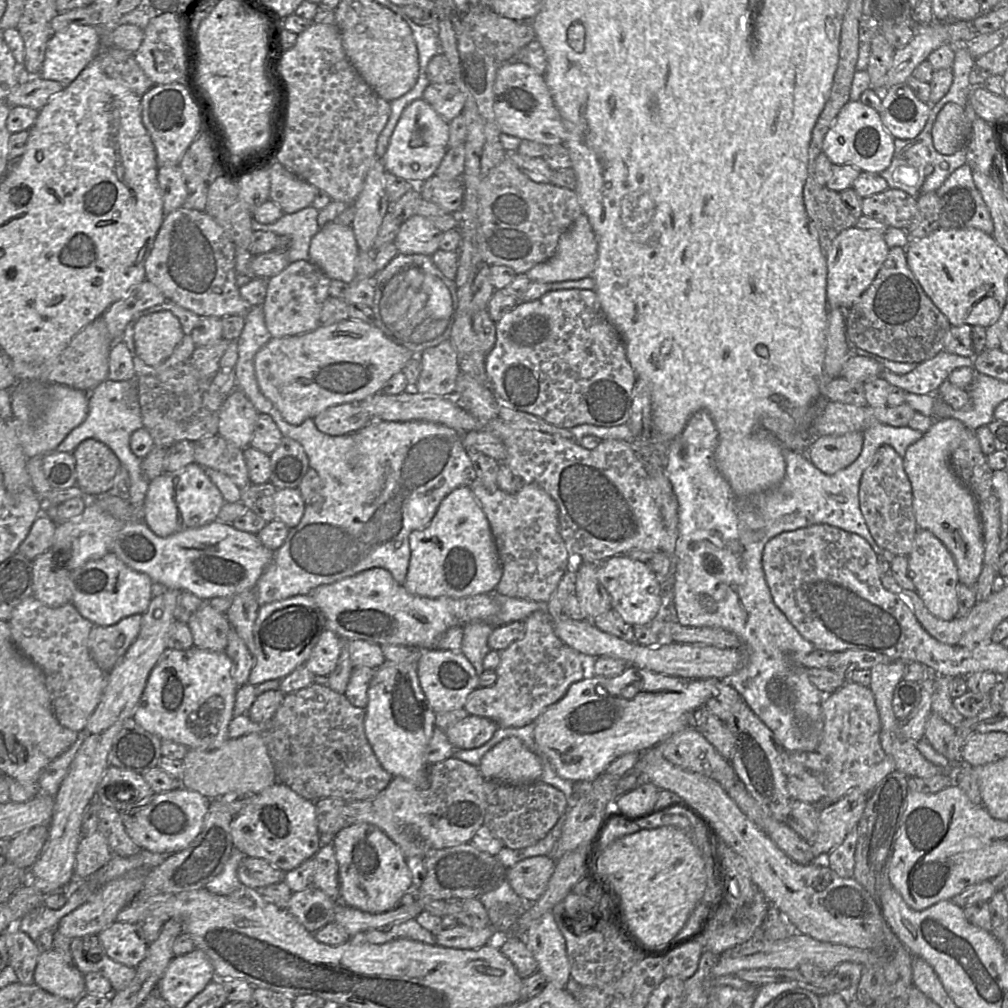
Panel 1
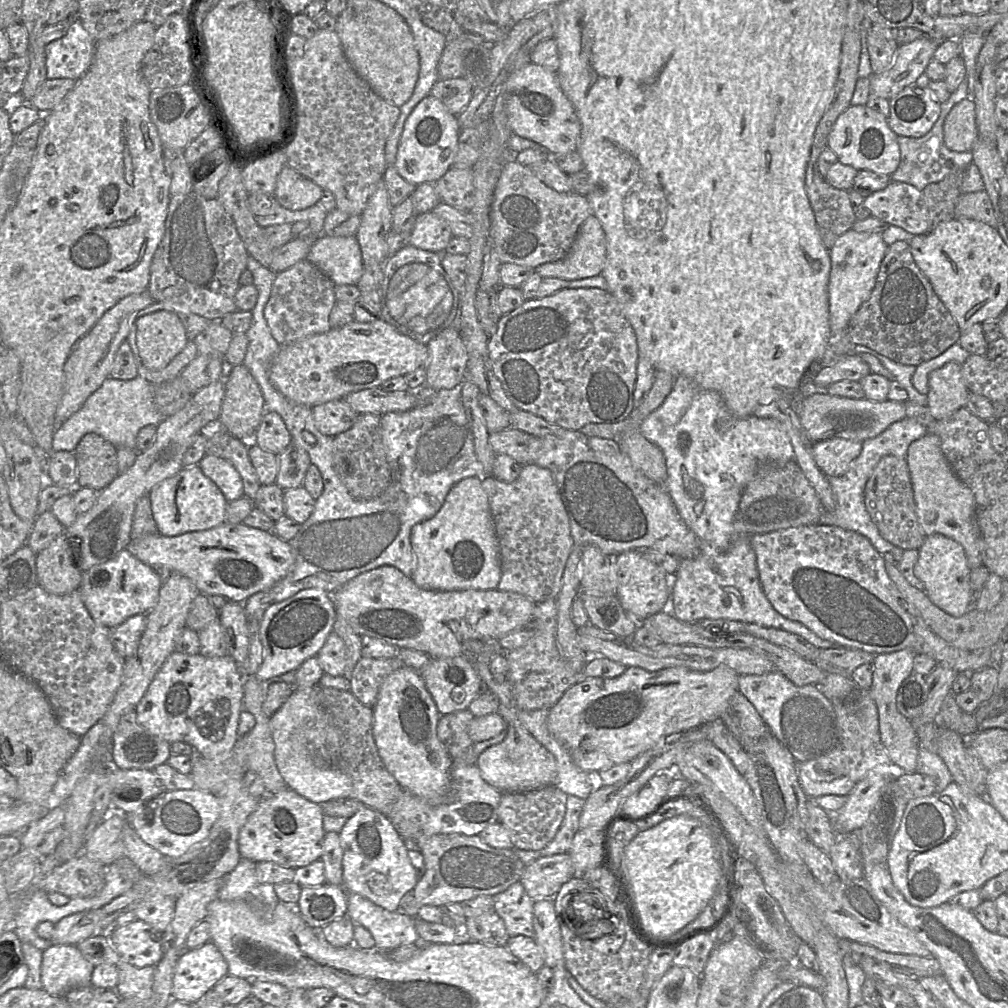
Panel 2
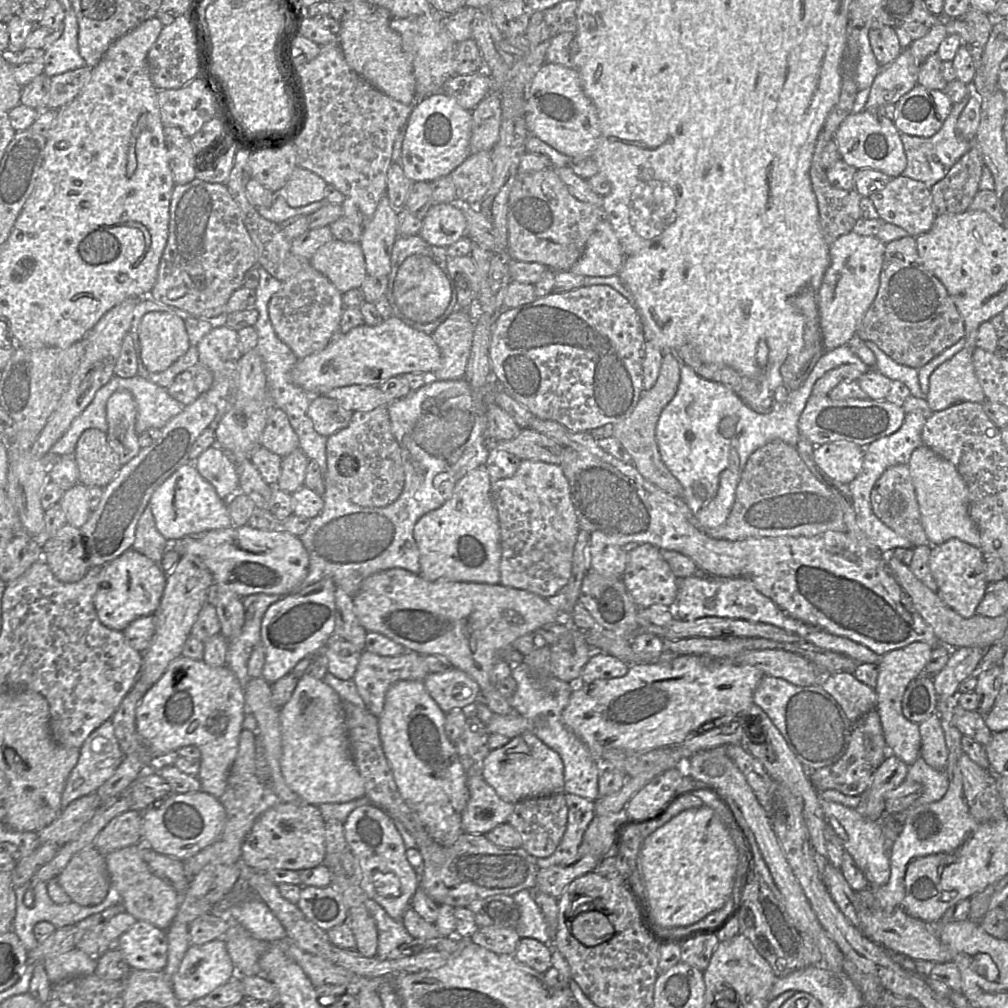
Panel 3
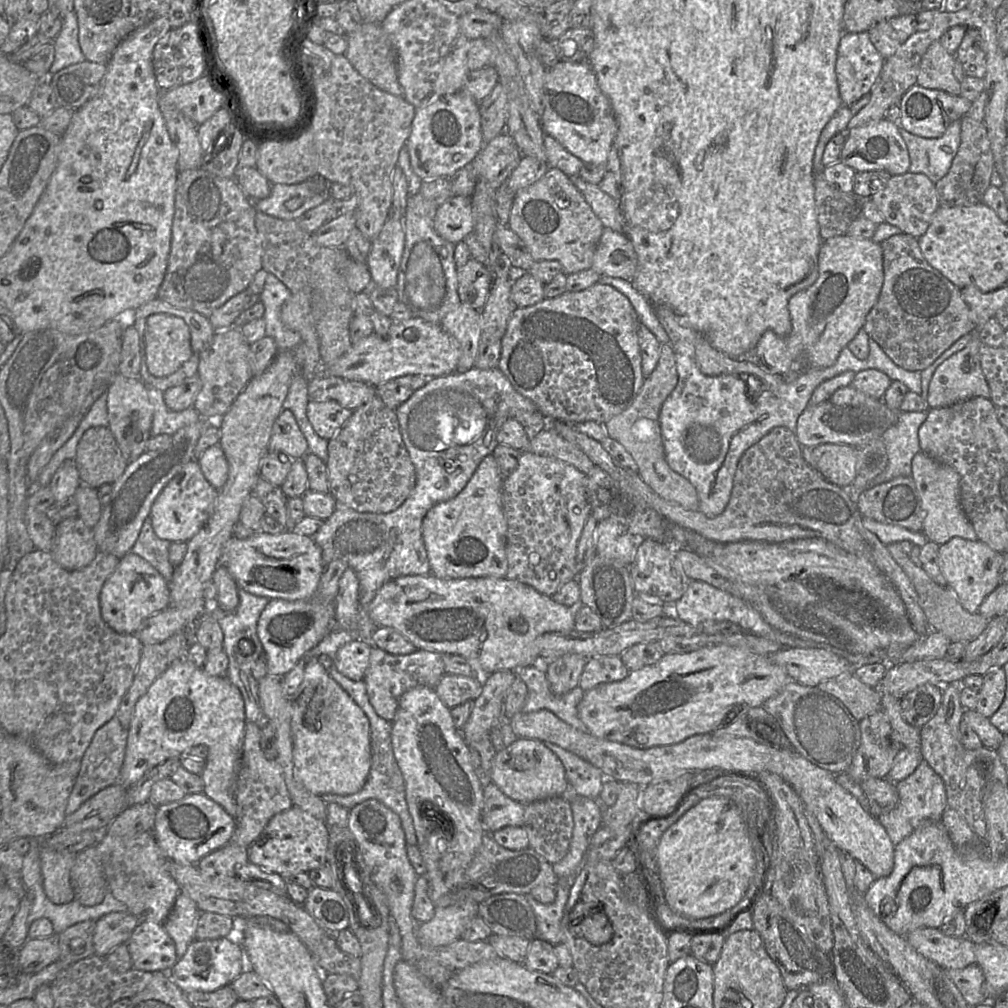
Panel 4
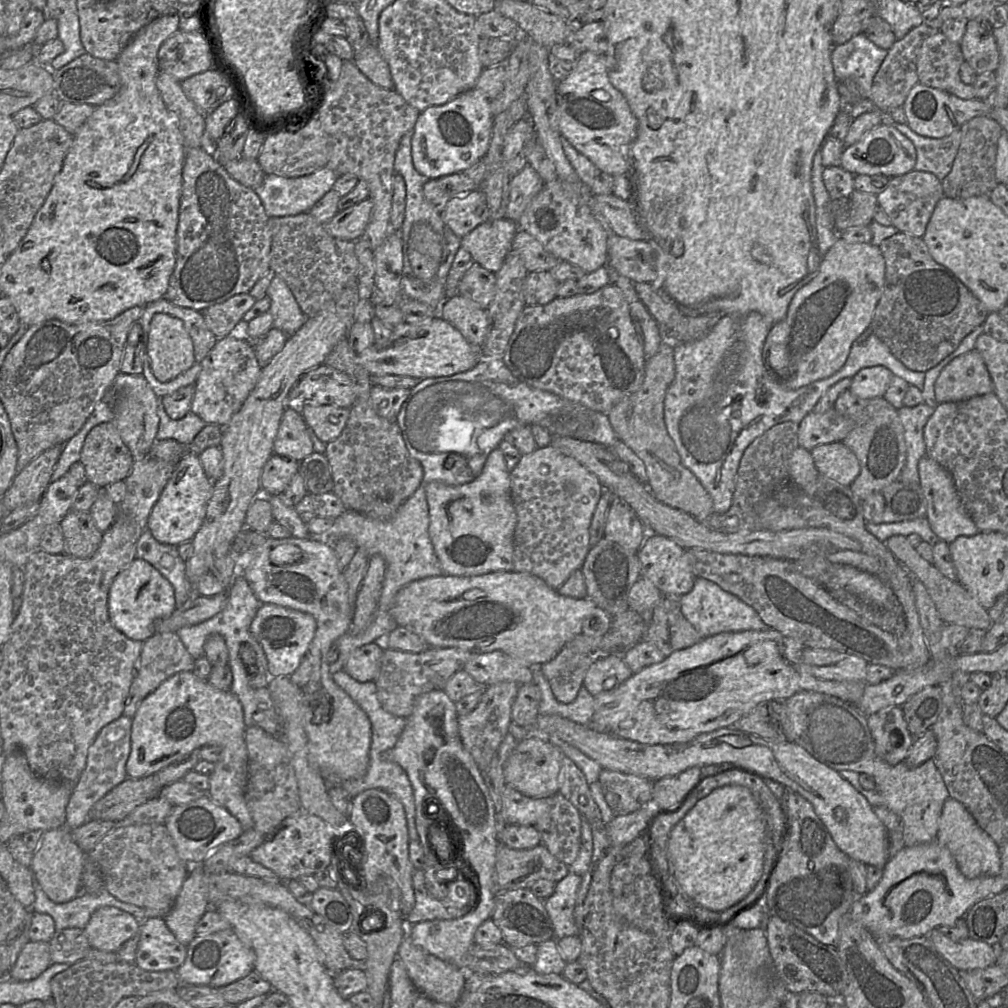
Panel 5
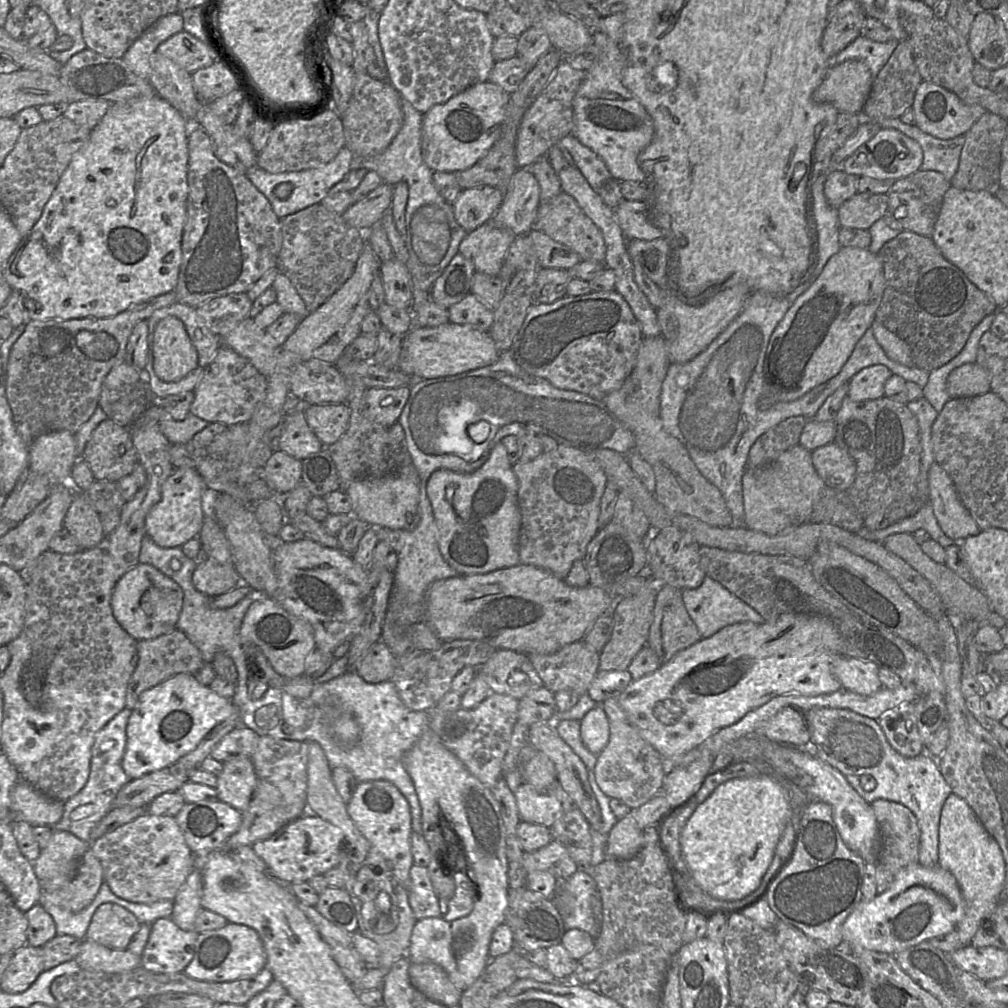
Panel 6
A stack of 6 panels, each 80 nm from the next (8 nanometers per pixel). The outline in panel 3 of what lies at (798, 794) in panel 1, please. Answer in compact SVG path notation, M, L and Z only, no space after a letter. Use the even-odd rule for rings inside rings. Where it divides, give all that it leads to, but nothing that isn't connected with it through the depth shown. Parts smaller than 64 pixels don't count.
M877 708L853 722L853 732L845 754L833 765L809 770L809 779L818 793L836 790L847 796L859 796L872 783L873 775L889 755Z

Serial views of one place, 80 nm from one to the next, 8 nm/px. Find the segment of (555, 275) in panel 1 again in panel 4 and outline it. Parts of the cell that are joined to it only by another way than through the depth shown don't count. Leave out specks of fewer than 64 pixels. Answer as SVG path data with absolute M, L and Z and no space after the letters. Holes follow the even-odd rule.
M603 229L591 269L601 276L618 277L631 282L638 264L634 247L624 233Z

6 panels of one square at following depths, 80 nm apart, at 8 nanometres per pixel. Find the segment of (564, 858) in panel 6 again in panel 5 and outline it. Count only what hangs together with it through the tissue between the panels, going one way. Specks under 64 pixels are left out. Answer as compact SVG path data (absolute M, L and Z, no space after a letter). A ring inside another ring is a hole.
M500 842L497 848L495 886L498 891L529 889L541 879L558 883L569 873L569 865L558 860L543 845L520 850Z

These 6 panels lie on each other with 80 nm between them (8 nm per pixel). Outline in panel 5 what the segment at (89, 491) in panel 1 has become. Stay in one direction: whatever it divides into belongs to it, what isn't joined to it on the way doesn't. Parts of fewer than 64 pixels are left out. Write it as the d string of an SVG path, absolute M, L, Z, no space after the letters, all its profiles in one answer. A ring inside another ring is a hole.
M110 421L98 424L89 431L79 462L84 466L87 482L105 487L124 480L134 461L115 424Z

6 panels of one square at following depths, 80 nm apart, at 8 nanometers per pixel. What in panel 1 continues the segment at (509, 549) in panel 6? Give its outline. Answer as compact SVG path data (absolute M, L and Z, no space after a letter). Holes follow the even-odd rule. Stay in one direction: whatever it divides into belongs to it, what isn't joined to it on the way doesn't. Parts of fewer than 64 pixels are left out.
M469 486L449 493L440 503L431 522L409 535L411 557L404 587L412 594L428 597L464 598L496 590L503 575L501 560L490 524Z

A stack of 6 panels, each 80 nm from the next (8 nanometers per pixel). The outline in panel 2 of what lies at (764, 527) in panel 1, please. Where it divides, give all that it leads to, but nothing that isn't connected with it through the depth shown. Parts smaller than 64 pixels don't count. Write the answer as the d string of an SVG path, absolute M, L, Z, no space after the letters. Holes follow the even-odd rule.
M677 375L671 392L663 403L643 420L640 432L663 452L667 468L664 487L679 516L694 532L699 542L699 554L692 559L681 559L677 572L671 578L675 618L685 623L695 623L703 619L743 621L799 635L817 648L839 647L820 638L800 622L784 617L772 606L760 583L750 535L738 534L734 528L742 490L757 468L763 462L796 461L784 425L776 419L756 415L737 417L728 409L718 392L700 389L688 377ZM906 416L904 419L891 424L879 435L865 439L862 442L862 451L860 455L851 463L849 469L841 476L827 477L831 486L835 506L832 511L827 511L823 508L823 512L818 519L818 524L837 526L845 530L859 533L865 536L872 546L882 555L888 553L888 551L893 548L898 548L883 539L877 526L873 523L865 507L864 489L875 466L883 456L895 455L905 458L906 460L909 445L913 441L923 437L927 432L926 426ZM775 670L762 675L740 675L738 691L752 703L773 735L798 763L825 756L836 747L839 730L835 705L818 685L797 686Z

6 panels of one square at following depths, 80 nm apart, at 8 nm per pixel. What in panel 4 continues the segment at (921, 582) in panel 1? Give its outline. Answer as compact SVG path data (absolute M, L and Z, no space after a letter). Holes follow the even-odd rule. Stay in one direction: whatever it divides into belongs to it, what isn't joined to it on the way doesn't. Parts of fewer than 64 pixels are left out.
M953 537L946 544L940 545L938 566L949 587L958 598L963 608L969 613L978 613L984 599L1001 584L1000 568L1005 554L994 551L980 540L971 541Z

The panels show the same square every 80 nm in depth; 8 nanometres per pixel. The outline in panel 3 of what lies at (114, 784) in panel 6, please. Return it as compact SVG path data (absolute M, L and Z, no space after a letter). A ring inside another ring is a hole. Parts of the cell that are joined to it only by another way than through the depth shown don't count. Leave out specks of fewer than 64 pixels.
M108 720L94 730L81 746L78 762L71 771L62 794L63 808L79 798L96 793L99 787L113 776L123 757L124 754L115 736L113 723Z

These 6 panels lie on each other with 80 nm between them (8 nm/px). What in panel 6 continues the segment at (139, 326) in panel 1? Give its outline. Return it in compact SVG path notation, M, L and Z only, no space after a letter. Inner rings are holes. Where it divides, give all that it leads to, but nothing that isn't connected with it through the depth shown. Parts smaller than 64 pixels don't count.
M168 316L153 333L154 371L164 382L179 381L199 366L198 354L183 322Z

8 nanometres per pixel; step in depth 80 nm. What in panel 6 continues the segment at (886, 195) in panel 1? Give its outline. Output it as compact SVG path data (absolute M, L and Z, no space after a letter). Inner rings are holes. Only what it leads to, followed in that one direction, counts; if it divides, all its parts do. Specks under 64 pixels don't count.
M918 170L906 178L893 182L887 193L888 213L900 222L905 231L930 237L949 186L950 182L945 179L942 173Z

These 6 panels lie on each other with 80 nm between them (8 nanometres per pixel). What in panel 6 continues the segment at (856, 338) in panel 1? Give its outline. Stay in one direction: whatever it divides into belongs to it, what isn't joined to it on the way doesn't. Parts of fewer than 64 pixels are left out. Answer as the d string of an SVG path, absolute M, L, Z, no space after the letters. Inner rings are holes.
M903 231L885 243L877 255L882 262L885 287L875 320L909 346L915 368L932 371L949 362L983 318L998 311L994 301L943 256L931 237Z

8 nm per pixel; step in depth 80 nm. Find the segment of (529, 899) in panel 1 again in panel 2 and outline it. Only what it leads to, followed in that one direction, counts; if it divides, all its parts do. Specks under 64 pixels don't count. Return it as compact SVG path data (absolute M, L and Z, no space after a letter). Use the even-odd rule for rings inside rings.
M565 853L543 857L526 865L520 883L536 902L553 899L574 876L572 859Z

